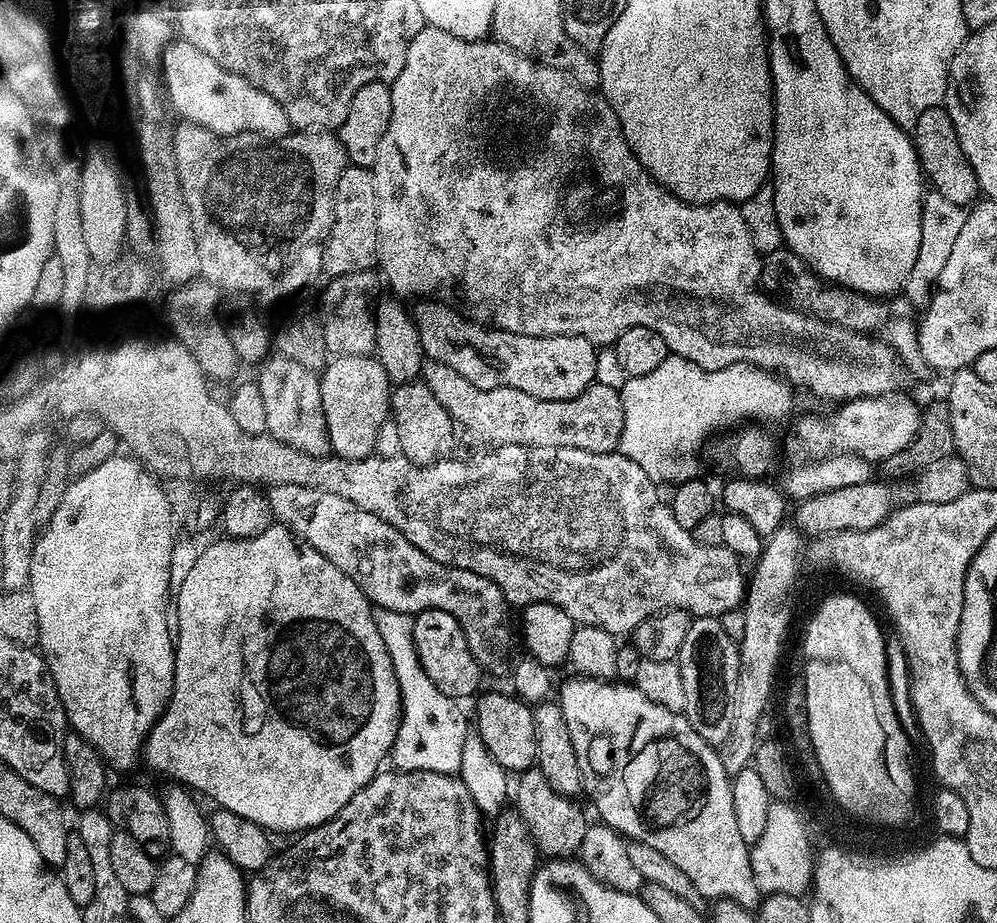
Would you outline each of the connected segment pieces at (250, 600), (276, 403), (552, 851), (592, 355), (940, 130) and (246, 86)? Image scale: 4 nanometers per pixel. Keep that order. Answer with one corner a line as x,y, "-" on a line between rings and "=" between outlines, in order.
273,526
270,530
266,530
266,534
262,534
253,540
233,540
231,538
223,538
217,544
212,544
209,548
205,547
200,553
198,562
183,575
184,581
179,581
178,591
174,596
174,616
180,619
180,628
178,624
178,639
175,641
176,649
176,677
174,678
174,686
172,687
172,697
168,700
168,707
165,709
163,716
157,721
155,727
148,734
142,749
143,763
148,763
156,772
161,772
164,776
169,776
169,781
175,782
177,785
183,786
193,793
199,794
201,797
209,796
213,800
217,809
224,809
236,816
240,816
250,823
256,823
258,827
267,830
269,833
275,832
292,832
291,834
303,834
310,828
318,828
325,824
326,821
332,820
343,810
345,806
354,798
354,794
358,794
366,787
370,781
376,777
376,773
381,771
380,764
389,759
392,746
396,743
396,736
400,733
400,723
402,717
402,703
400,698
400,686
396,671
392,665
390,654
386,650
386,642
380,633
381,625
376,624
376,620
372,617
374,613
373,605
370,603
364,591
355,584
346,574
342,574
342,570
338,570
338,566
334,566
326,558
322,558
322,554
318,554
318,550
314,550
310,545
305,544
296,539
287,528
283,526
=
272,354
259,365
260,376
255,377
258,390
262,390
262,406
266,406
267,435
302,450
302,454
327,456
332,452
332,443
322,410
322,394
317,373
298,366
294,358
=
533,766
527,772
519,773
517,780
520,781
514,784
514,806
519,809
522,818
526,818
526,826
530,826
537,849
543,855
545,852
548,858
575,857
582,846
582,838
586,838
589,817
584,817
583,810
575,804
576,800
571,795
554,790
538,767
=
428,298
417,304
420,305
414,308
414,315
425,357
458,370
458,374
474,382
478,390
525,392
539,400
576,402
591,384
593,386
597,383
598,352
588,340
534,340
531,336
489,330
463,311
455,312
451,303
441,302
436,298
=
947,107
928,108
922,118
914,121
914,143
927,183
936,187
937,194
941,196
939,199
943,203
956,204
963,209
977,203
981,195
980,182
958,142
952,113
=
176,38
164,44
159,64
163,95
171,111
173,108
187,123
208,128
220,136
235,132
257,132
266,137
288,135
290,125
277,100
246,82
246,78
218,66
214,58
206,58
202,50
194,50
190,42

